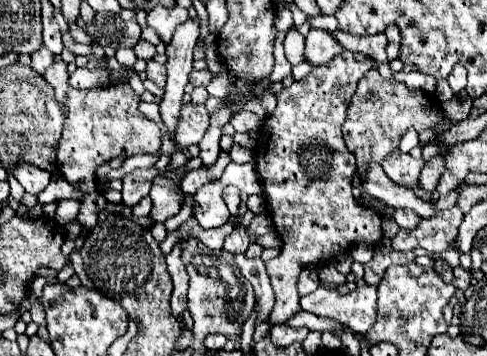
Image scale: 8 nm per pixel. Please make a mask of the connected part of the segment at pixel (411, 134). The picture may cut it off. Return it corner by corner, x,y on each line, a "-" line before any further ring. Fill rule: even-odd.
408,129
404,135
402,135
402,139
400,139
400,151
404,151
404,153
408,153
410,149
414,149
418,145
418,131
416,129

